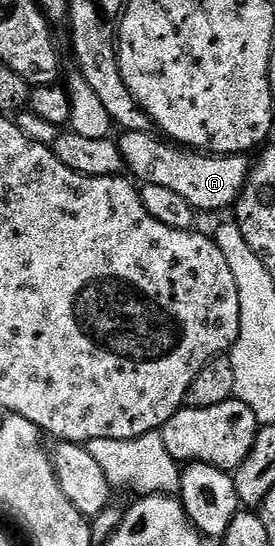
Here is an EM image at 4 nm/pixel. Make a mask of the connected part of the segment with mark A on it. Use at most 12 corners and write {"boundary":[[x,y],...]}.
{"boundary":[[149,131],[116,142],[139,184],[172,189],[198,213],[231,210],[252,163]]}

